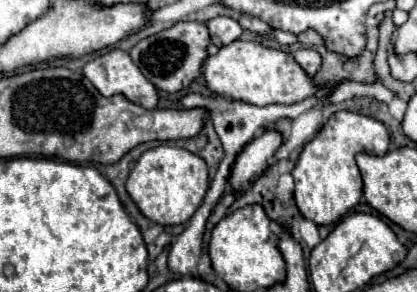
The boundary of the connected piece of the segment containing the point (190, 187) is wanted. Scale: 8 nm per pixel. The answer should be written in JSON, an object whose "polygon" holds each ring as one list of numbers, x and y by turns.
{"polygon":[[160,145,142,153,134,169,128,175,126,191,130,193,136,207,158,225,180,225,186,223,198,205,202,203,208,189,208,169,204,159,192,155,186,149]]}

